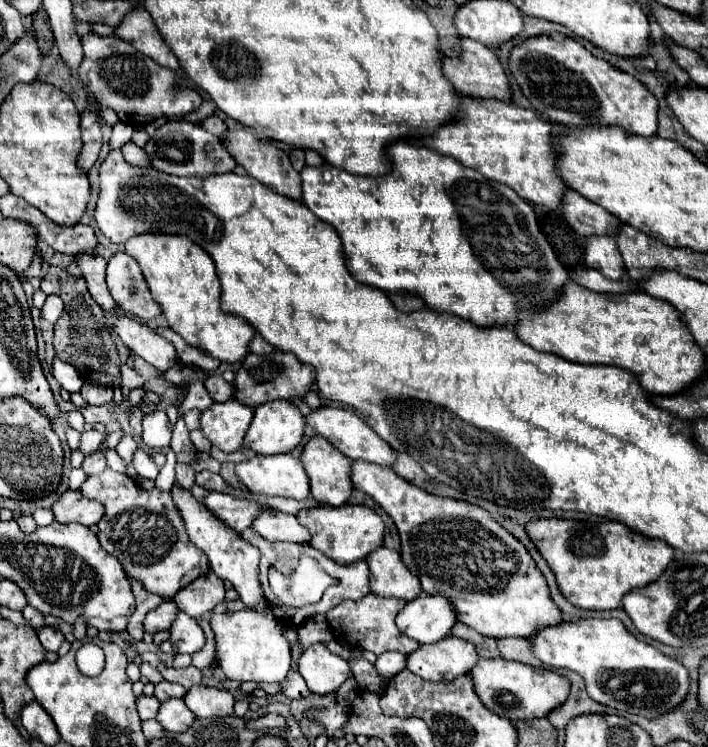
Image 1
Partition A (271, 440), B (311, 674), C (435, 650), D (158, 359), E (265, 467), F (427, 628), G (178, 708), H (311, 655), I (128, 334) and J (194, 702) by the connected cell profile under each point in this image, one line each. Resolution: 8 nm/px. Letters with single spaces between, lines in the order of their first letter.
A
B H
C
D I
E
F
G
J

